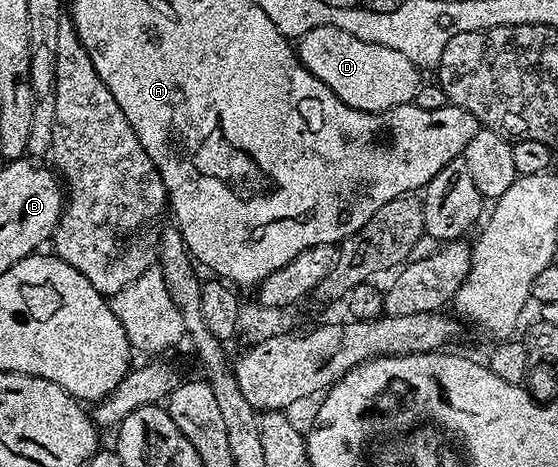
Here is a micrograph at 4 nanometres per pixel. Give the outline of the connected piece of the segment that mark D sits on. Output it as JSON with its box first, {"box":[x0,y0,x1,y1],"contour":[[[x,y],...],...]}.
{"box":[298,28,422,112],"contour":[[[314,28],[298,39],[298,57],[338,100],[358,110],[383,112],[396,106],[409,105],[415,99],[416,89],[422,84],[421,71],[402,52],[382,48],[382,44],[366,44],[342,28]]]}

